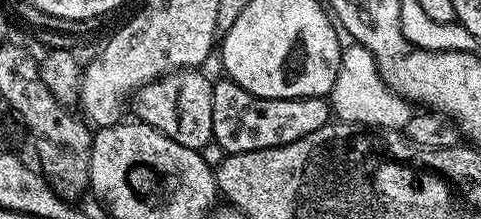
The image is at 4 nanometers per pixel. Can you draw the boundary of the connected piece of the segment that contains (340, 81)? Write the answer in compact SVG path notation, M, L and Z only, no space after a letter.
M356 43L342 49L340 53L337 78L329 93L329 103L332 113L342 123L383 128L387 131L406 129L408 118L413 115L410 103L392 91L381 78L373 56Z

